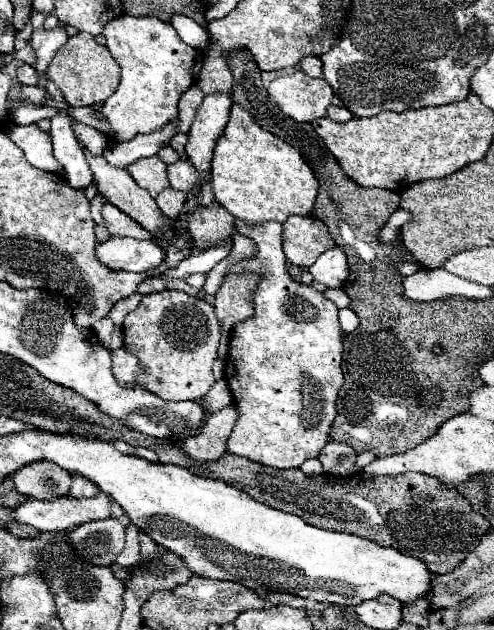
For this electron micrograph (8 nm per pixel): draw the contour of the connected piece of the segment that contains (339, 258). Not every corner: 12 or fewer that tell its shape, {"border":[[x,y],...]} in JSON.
{"border":[[332,246],[308,272],[320,284],[338,288],[348,278],[346,254]]}

